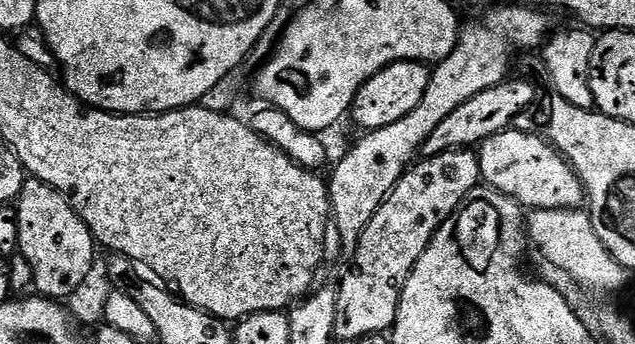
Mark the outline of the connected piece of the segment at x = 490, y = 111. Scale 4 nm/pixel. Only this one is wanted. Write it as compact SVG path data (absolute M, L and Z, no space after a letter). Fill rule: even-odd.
M512 80L491 90L483 90L483 94L475 94L475 98L467 98L463 106L459 106L452 114L447 114L447 118L443 118L443 122L439 122L439 126L432 132L431 138L423 142L420 155L428 158L438 156L441 152L452 152L454 148L472 149L495 134L506 131L512 125L509 123L520 112L534 107L532 86L525 80Z

